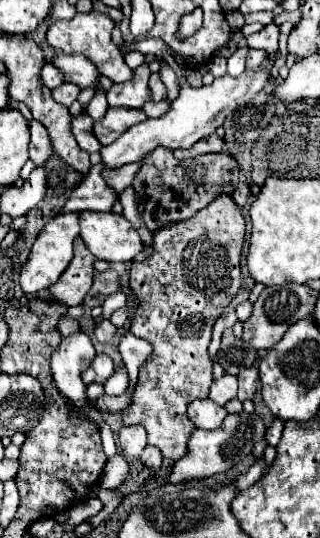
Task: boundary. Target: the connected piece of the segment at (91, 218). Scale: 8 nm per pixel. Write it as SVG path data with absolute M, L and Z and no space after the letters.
M113 211L81 213L81 237L87 249L103 261L125 263L133 261L137 253L143 251L143 243L133 225Z

